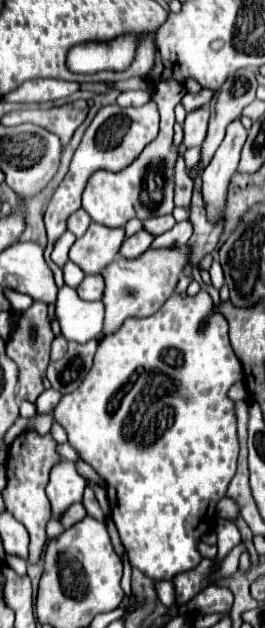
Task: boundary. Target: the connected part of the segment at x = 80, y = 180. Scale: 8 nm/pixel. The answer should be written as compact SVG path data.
M150 100L144 106L138 108L120 108L118 104L112 106L104 106L98 110L98 114L94 116L92 124L88 126L74 158L70 164L70 170L66 174L66 178L62 180L62 184L56 188L52 202L48 204L48 210L44 214L44 224L46 232L48 232L48 246L44 250L44 257L53 271L54 280L58 287L64 285L63 272L50 258L52 252L52 244L56 242L56 238L60 238L60 234L66 232L66 220L72 212L76 212L80 208L80 198L86 186L86 180L96 172L96 170L122 170L124 166L128 166L128 162L132 162L132 158L136 158L136 154L140 154L140 150L144 150L144 146L148 142L152 142L152 138L156 138L158 134L158 108L156 104Z

